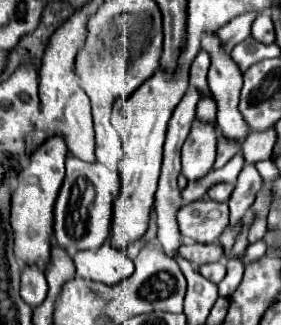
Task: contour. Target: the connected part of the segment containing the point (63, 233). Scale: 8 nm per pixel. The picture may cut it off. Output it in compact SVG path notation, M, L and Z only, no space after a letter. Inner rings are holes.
M68 155L68 159L66 159L66 177L68 177L68 181L76 181L78 177L84 177L88 181L86 189L92 195L86 195L86 197L84 195L74 195L74 197L70 195L66 199L62 193L72 189L72 185L68 185L66 181L62 183L60 195L56 199L56 217L54 217L56 243L58 243L58 247L62 247L70 255L74 255L76 251L82 251L82 249L94 251L100 245L104 245L104 241L108 239L110 221L112 221L112 201L114 201L116 193L120 193L120 177L118 177L118 173L112 173L112 171L108 171L104 167L78 163L78 159L72 157L72 155ZM78 169L80 169L80 173L78 173Z

